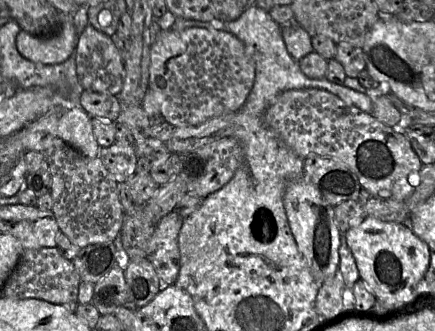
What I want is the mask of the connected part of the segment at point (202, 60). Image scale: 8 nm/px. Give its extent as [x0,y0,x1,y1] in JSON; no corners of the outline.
[149,27,255,127]

